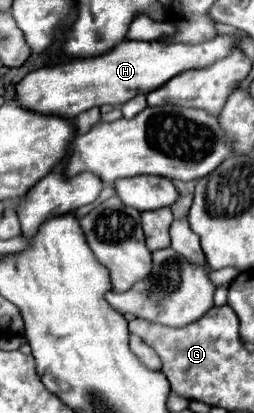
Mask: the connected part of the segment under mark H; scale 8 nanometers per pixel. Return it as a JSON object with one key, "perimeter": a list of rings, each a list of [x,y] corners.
{"perimeter":[[[226,34],[204,44],[162,44],[158,40],[156,42],[126,40],[124,44],[118,44],[112,52],[106,52],[104,56],[44,66],[26,74],[16,84],[16,104],[30,112],[38,112],[44,116],[62,116],[66,120],[72,120],[88,108],[102,104],[120,106],[130,98],[134,98],[136,94],[156,90],[178,72],[204,68],[228,56],[228,52],[236,46],[238,38]]]}

